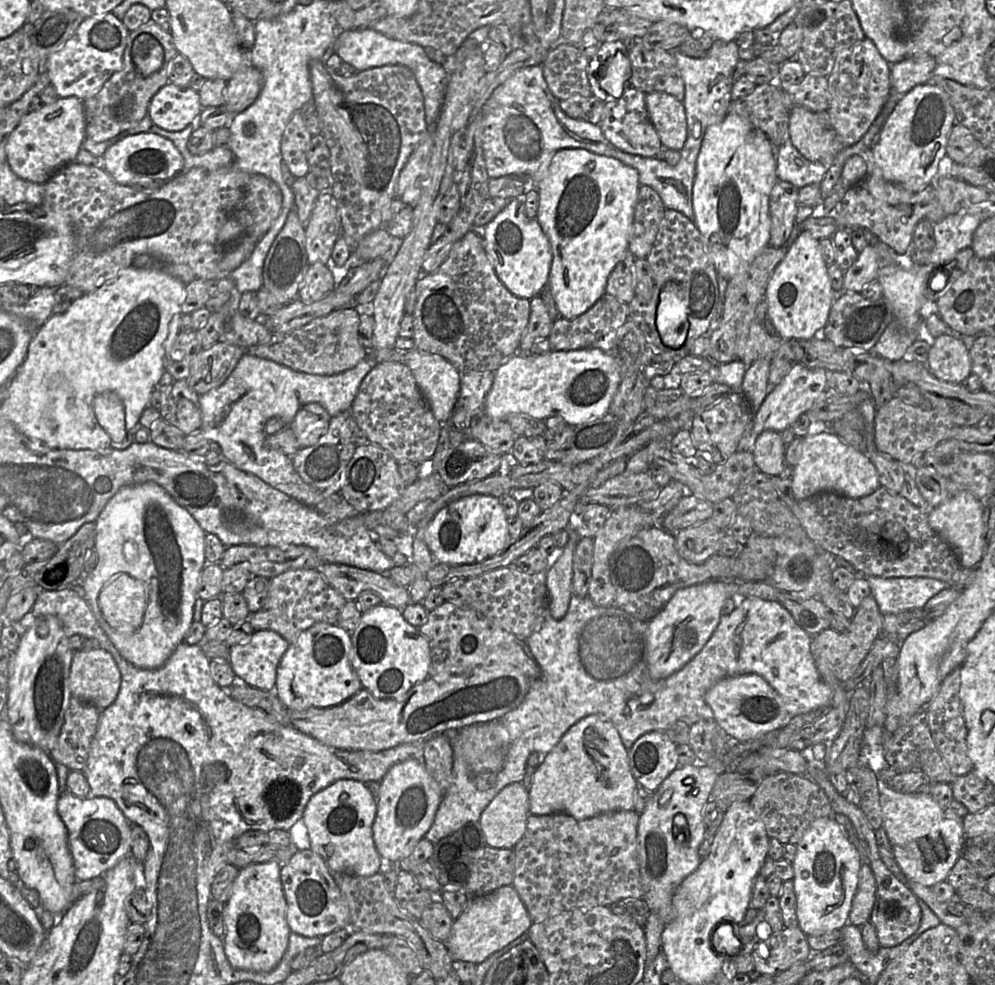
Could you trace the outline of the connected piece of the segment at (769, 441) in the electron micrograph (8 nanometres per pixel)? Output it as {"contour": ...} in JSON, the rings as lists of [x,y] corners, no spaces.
{"contour":[[[763,431],[756,438],[752,451],[756,469],[768,476],[779,476],[784,467],[786,446],[781,432]]]}

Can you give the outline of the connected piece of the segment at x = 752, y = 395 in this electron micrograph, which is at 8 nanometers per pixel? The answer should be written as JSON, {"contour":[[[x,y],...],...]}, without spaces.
{"contour":[[[760,358],[746,369],[741,391],[753,413],[760,408],[767,395],[770,365],[771,358]]]}

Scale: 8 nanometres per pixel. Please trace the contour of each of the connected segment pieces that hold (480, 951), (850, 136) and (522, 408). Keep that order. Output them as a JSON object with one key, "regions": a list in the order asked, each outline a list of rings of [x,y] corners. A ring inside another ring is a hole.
{"regions":[[[[511,885],[503,886],[490,894],[469,898],[463,912],[454,920],[449,938],[443,943],[453,960],[479,964],[527,933],[532,923],[515,888]]],[[[865,37],[839,59],[828,75],[830,122],[845,146],[859,142],[882,111],[889,95],[890,64],[881,56],[872,40]]],[[[600,349],[551,350],[540,355],[517,352],[495,371],[483,413],[496,420],[510,414],[526,414],[539,420],[560,416],[575,427],[609,412],[621,380],[615,359]]]]}

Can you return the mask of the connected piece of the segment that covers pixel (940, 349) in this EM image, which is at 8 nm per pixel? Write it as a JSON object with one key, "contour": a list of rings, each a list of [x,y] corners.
{"contour":[[[940,335],[931,345],[927,366],[941,380],[962,383],[972,372],[970,351],[961,339]]]}

